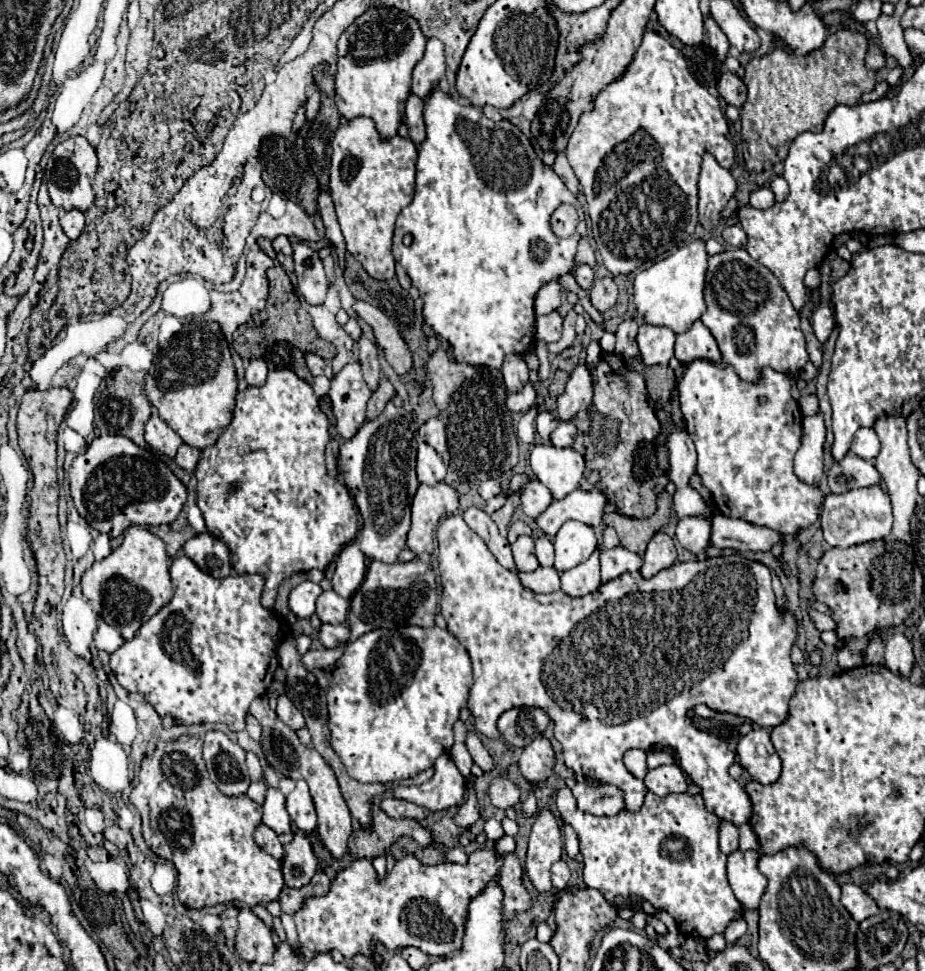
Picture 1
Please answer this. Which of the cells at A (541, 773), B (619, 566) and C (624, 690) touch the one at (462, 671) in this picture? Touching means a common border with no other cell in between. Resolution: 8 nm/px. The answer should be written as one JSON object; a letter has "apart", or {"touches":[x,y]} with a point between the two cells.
{"A":"apart","B":"apart","C":{"touches":[469,661]}}

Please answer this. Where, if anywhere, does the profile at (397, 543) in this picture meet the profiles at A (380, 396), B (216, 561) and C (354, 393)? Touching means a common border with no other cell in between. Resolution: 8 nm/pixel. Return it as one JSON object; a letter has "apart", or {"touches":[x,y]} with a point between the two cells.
{"A":{"touches":[381,412]},"B":"apart","C":{"touches":[355,434]}}

